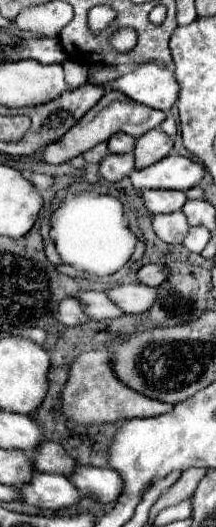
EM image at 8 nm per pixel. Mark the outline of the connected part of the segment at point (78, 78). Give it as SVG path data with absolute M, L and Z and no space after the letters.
M64 61L64 73L66 73L66 83L70 89L76 89L88 81L88 69L76 61Z

